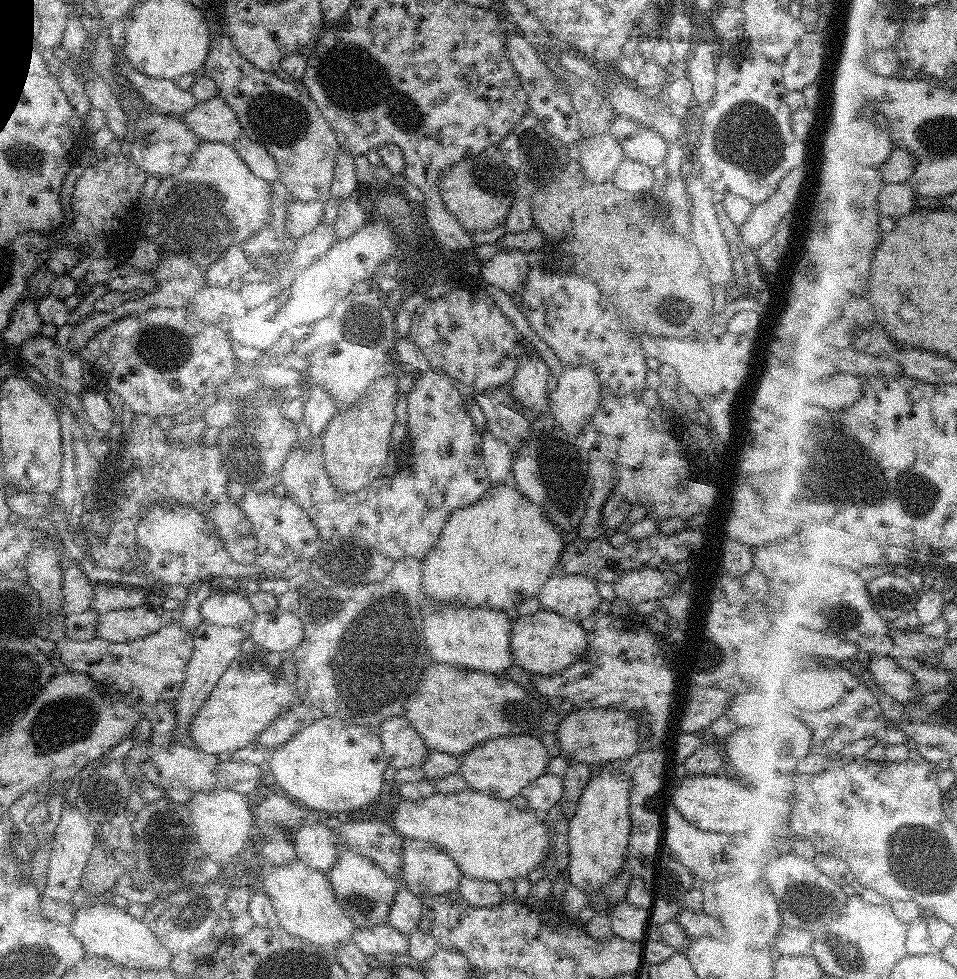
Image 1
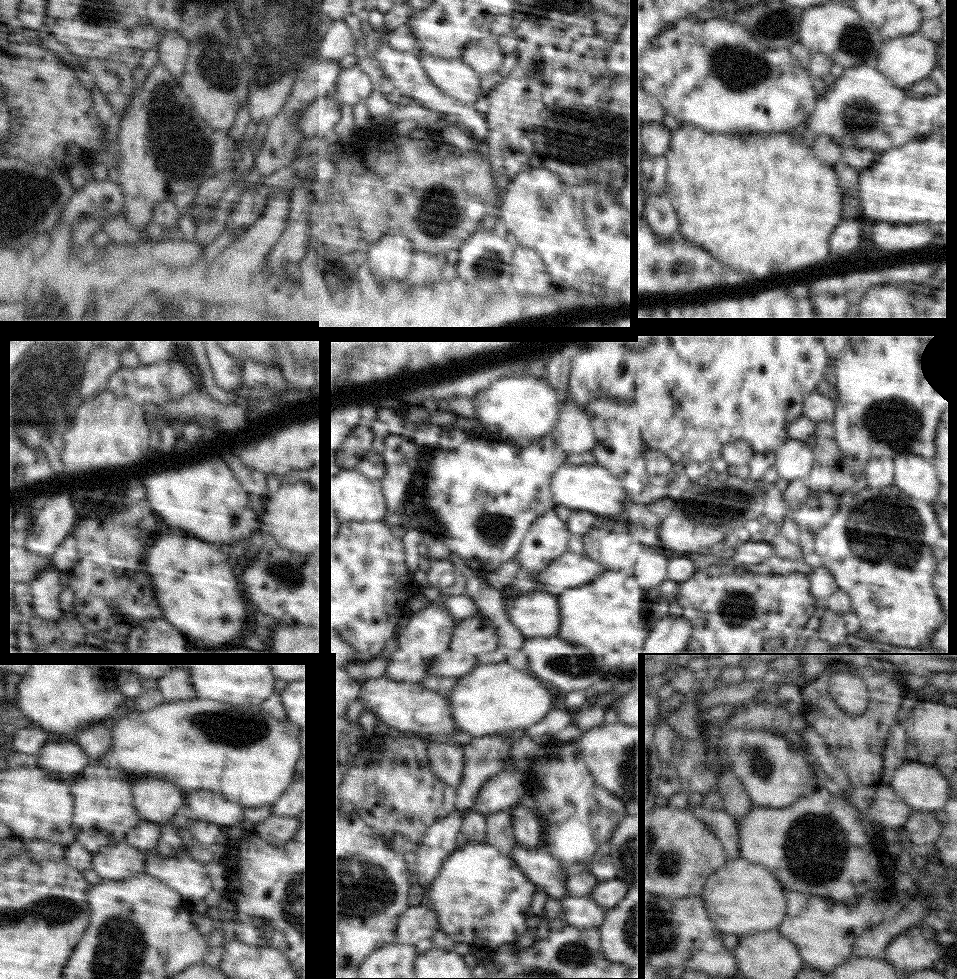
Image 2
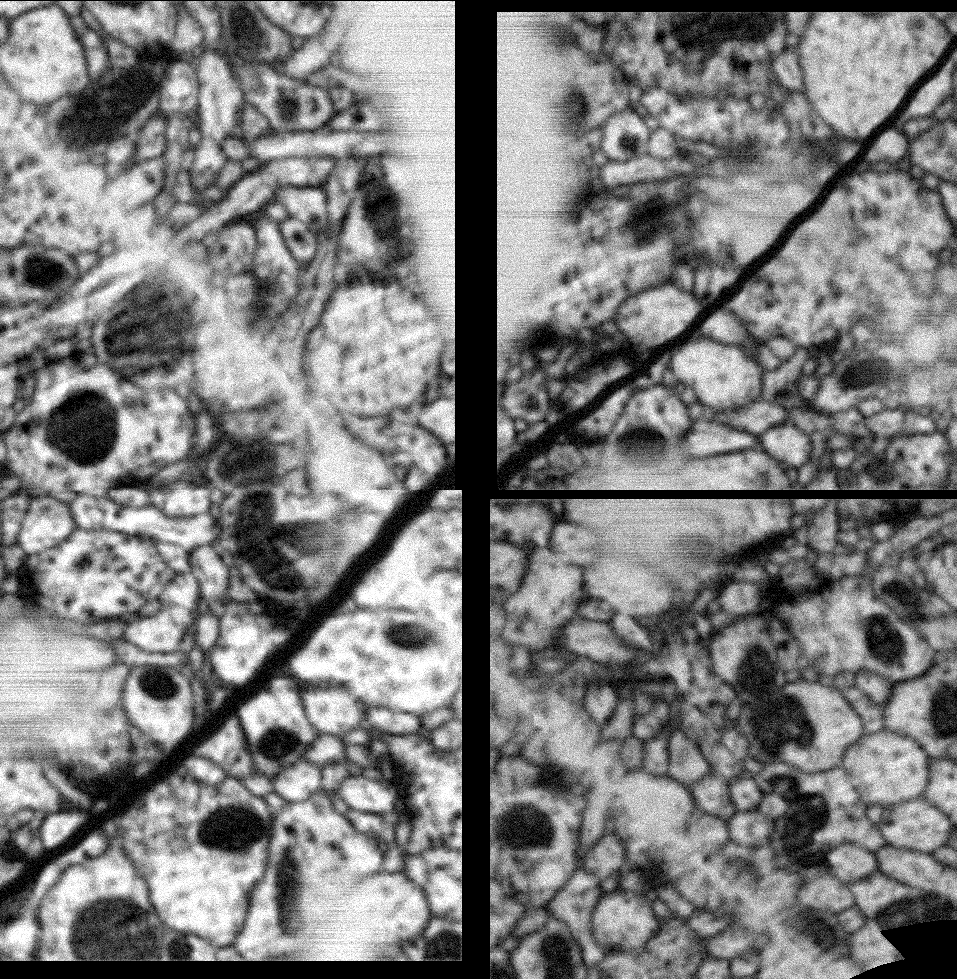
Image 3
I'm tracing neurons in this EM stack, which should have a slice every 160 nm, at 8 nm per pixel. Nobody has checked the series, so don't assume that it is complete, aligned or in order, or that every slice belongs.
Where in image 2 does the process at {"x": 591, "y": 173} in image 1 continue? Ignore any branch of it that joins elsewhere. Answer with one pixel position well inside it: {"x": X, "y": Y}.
{"x": 319, "y": 120}

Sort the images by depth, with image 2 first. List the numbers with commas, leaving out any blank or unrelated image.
2, 3, 1

